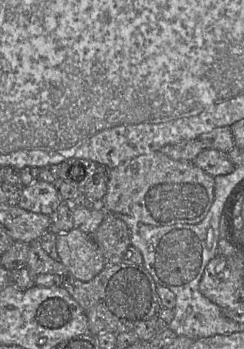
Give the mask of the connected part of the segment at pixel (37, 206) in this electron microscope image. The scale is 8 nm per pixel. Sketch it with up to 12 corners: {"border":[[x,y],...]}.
{"border":[[53,184],[21,188],[17,205],[51,215],[62,202]]}

